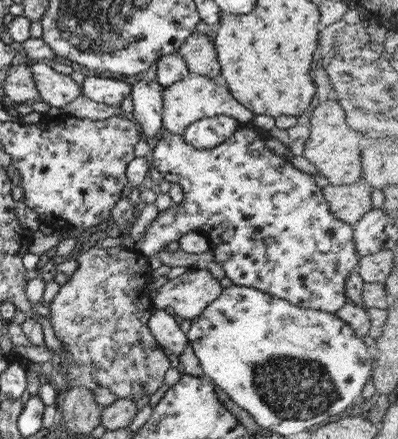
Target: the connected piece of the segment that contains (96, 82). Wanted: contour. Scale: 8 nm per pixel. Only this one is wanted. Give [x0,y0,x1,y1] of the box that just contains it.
[80,76,130,107]

